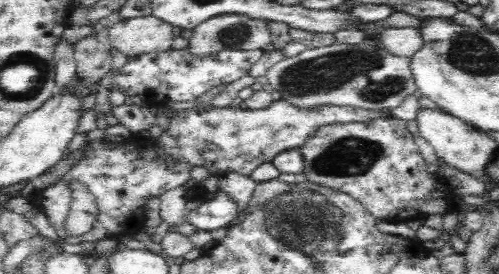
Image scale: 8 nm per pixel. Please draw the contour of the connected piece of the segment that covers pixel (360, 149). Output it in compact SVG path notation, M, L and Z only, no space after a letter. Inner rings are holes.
M390 117L362 123L340 123L326 125L312 135L299 148L304 156L302 178L342 191L362 203L368 213L377 220L409 223L423 221L430 214L446 214L458 210L455 188L448 185L440 175L428 171L428 163L422 158L412 133L406 128L406 120Z

